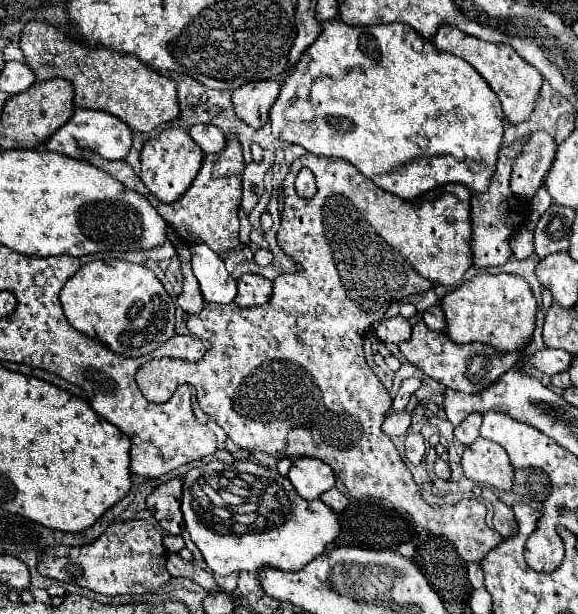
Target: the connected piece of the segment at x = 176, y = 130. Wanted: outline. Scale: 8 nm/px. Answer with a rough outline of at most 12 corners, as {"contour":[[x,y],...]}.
{"contour":[[172,126],[144,144],[140,178],[174,202],[202,168],[204,152]]}

